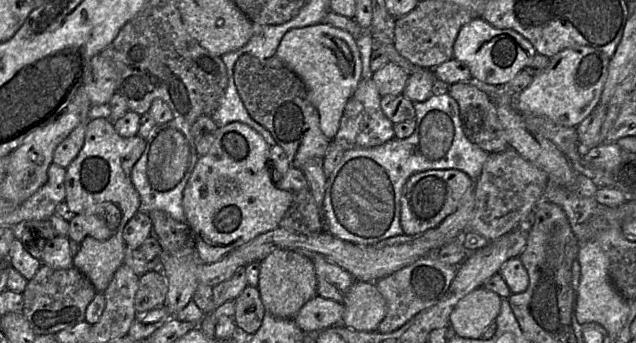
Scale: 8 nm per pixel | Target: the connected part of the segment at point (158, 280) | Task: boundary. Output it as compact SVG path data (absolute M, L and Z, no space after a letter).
M149 271L140 276L134 306L137 314L164 305L168 284L162 271Z

